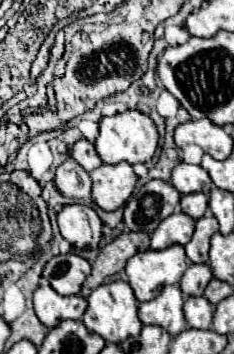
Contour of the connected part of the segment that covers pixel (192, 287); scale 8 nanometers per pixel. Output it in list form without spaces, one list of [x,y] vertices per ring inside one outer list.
[[[192,263],[192,265],[186,269],[186,273],[182,275],[182,279],[180,279],[180,289],[182,289],[184,297],[202,295],[204,289],[206,289],[206,285],[208,285],[208,281],[210,281],[212,277],[214,277],[214,275],[212,275],[212,269],[210,269],[206,263],[200,263],[200,265]]]

